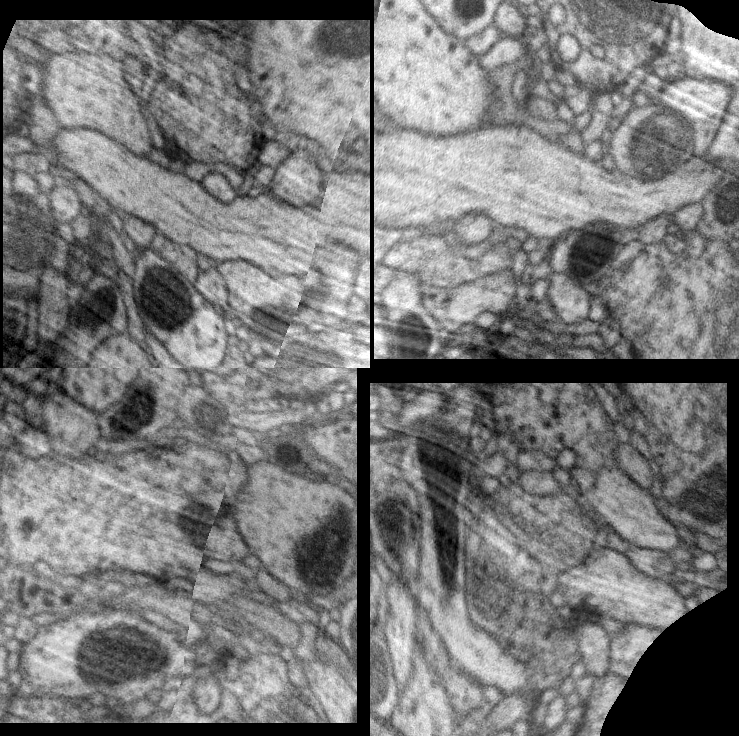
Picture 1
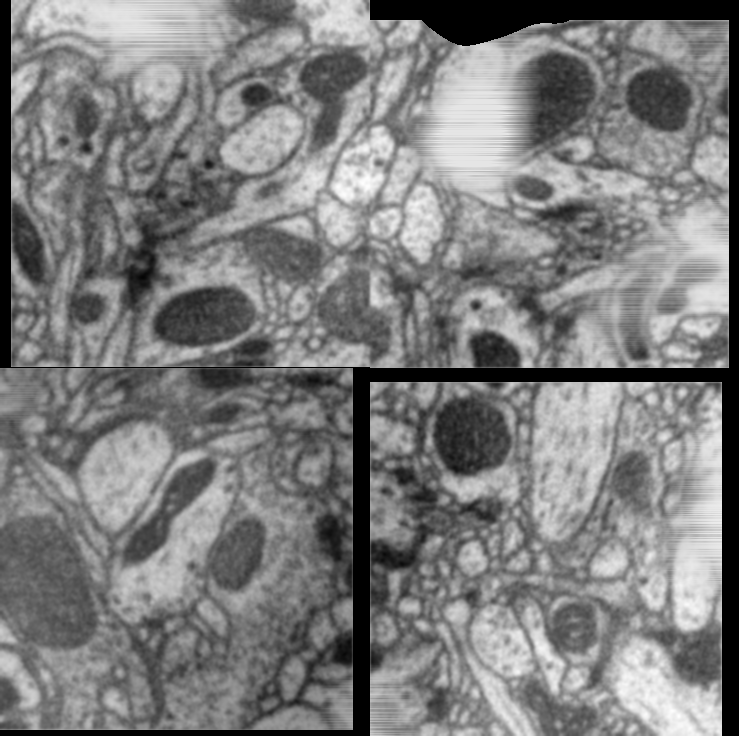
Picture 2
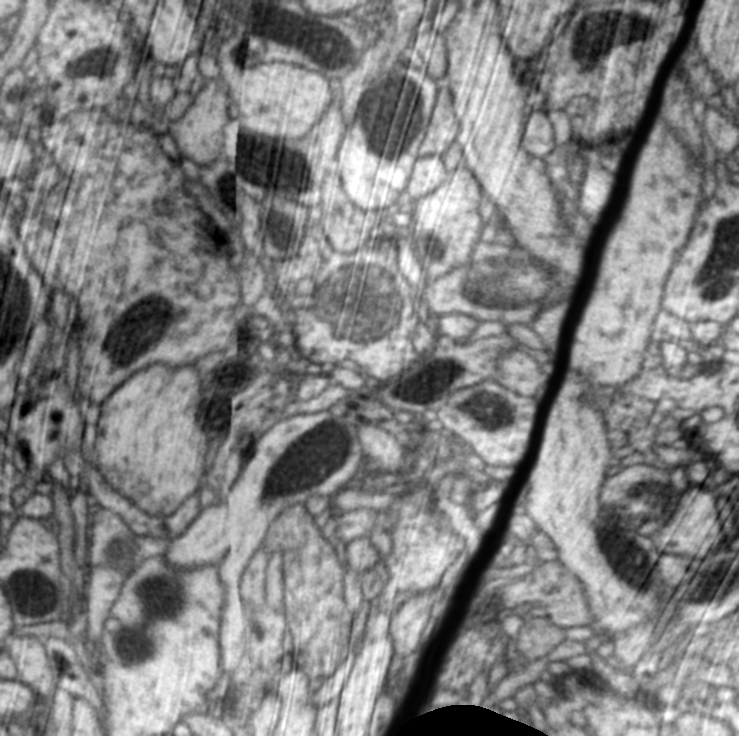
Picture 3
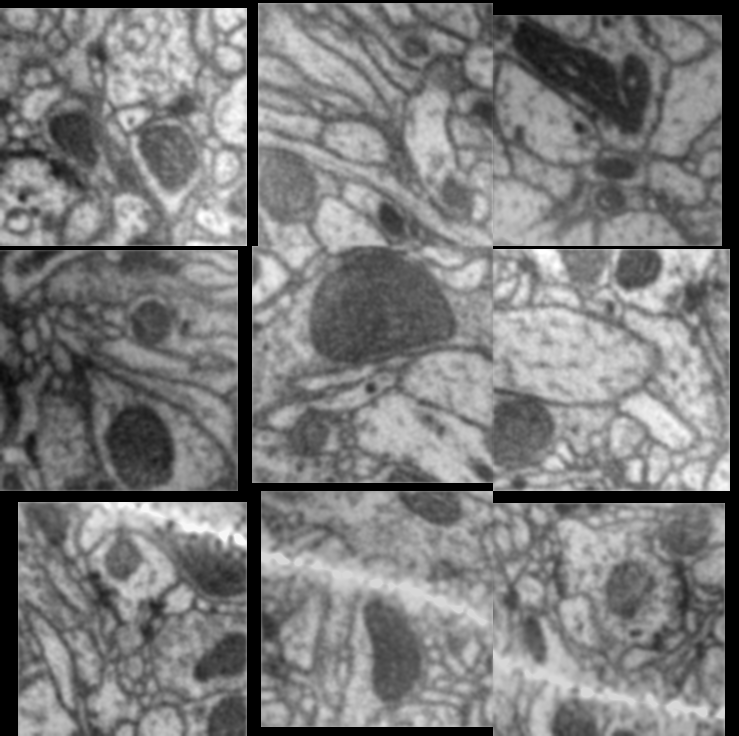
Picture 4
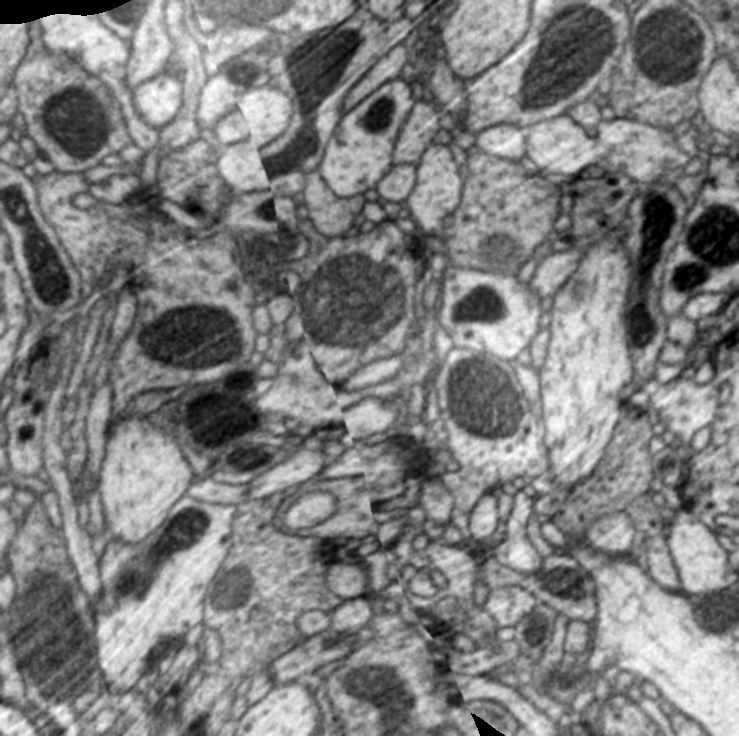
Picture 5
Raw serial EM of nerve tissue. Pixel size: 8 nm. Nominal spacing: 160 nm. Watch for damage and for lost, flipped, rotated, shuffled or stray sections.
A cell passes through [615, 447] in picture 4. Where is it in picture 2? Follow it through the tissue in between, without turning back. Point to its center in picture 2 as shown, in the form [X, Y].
[628, 309]

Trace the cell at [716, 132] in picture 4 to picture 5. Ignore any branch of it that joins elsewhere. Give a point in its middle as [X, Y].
[386, 4]

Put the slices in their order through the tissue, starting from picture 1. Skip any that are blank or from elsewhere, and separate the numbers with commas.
1, 3, 5, 2, 4

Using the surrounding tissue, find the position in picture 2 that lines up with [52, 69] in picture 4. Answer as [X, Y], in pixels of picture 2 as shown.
[510, 735]

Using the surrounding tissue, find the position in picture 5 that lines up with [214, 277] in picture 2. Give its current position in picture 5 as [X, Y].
[214, 294]

